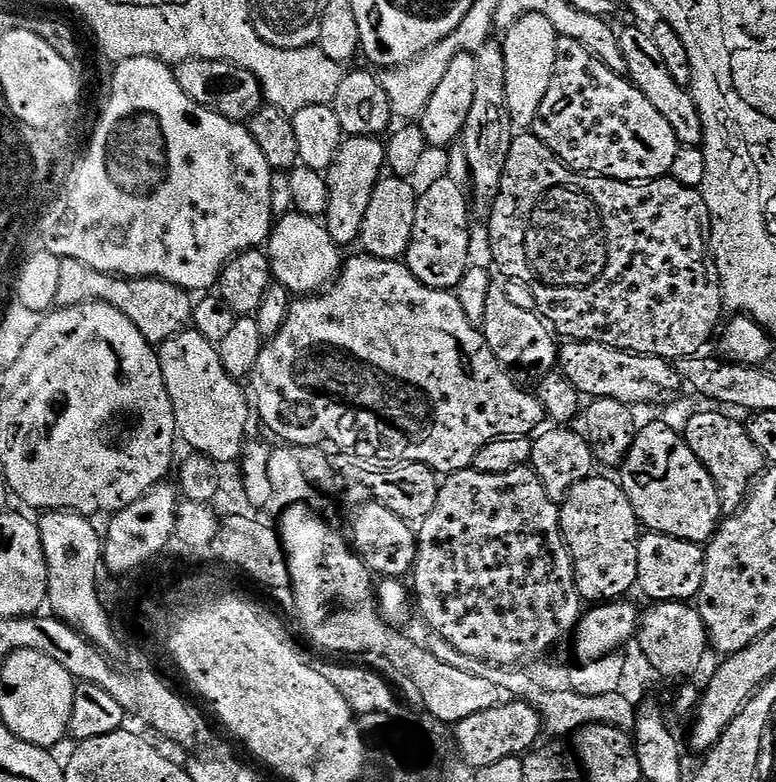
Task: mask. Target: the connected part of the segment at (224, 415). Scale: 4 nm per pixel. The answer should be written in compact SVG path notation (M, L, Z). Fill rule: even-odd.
M185 330L159 345L158 355L164 384L168 388L168 397L172 403L172 412L176 415L179 439L183 443L185 440L192 447L189 449L193 453L208 456L211 460L239 461L246 447L244 435L248 432L248 400L244 397L243 390L239 388L241 385L225 370L217 345L204 337L201 332Z

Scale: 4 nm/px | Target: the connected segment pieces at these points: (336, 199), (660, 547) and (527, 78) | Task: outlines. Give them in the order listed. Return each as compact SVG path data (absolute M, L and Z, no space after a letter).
M353 136L340 146L340 155L328 169L326 179L330 202L326 213L326 227L332 241L341 246L356 244L374 194L374 186L382 179L386 168L386 148L379 139L370 136Z
M645 531L638 546L638 588L652 602L692 602L706 588L706 552L699 544Z
M530 12L519 17L521 19L517 22L516 25L513 26L512 29L508 32L508 42L504 44L502 53L504 55L505 60L505 82L504 87L506 89L506 107L511 113L510 120L513 125L516 124L529 124L529 126L535 125L537 123L540 107L544 104L544 99L548 96L548 91L550 90L550 86L552 85L552 81L555 80L556 74L558 71L558 55L556 56L556 51L559 50L560 44L562 44L561 37L557 35L556 28L550 23L549 19L547 19L544 14L538 12Z

